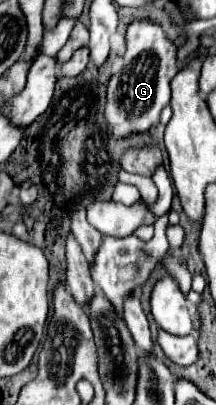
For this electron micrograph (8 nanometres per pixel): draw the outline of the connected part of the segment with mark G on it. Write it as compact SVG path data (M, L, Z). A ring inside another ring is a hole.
M135 20L129 24L123 70L111 76L105 108L107 126L115 138L125 138L131 132L147 132L153 124L159 122L159 114L171 98L169 82L177 74L175 56L177 48L165 36L159 24L151 24L149 20Z

